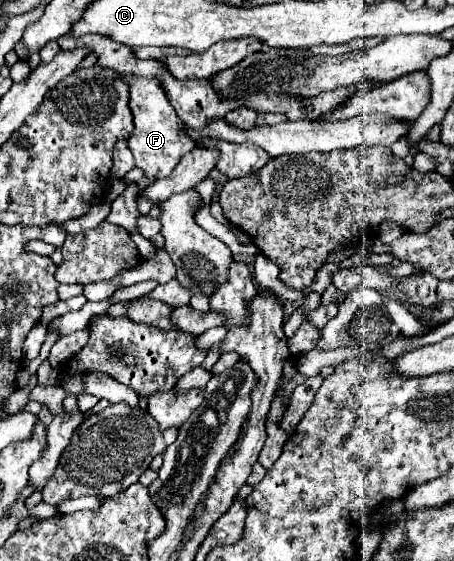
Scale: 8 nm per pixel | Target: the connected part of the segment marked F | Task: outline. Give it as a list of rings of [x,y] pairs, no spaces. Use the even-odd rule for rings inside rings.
[[[125,76],[125,80],[129,84],[129,108],[135,122],[135,130],[131,132],[127,142],[135,156],[135,162],[149,180],[167,177],[178,164],[179,158],[183,158],[183,146],[195,146],[195,142],[183,132],[187,126],[185,122],[181,122],[181,118],[177,118],[177,112],[171,106],[159,78]]]

